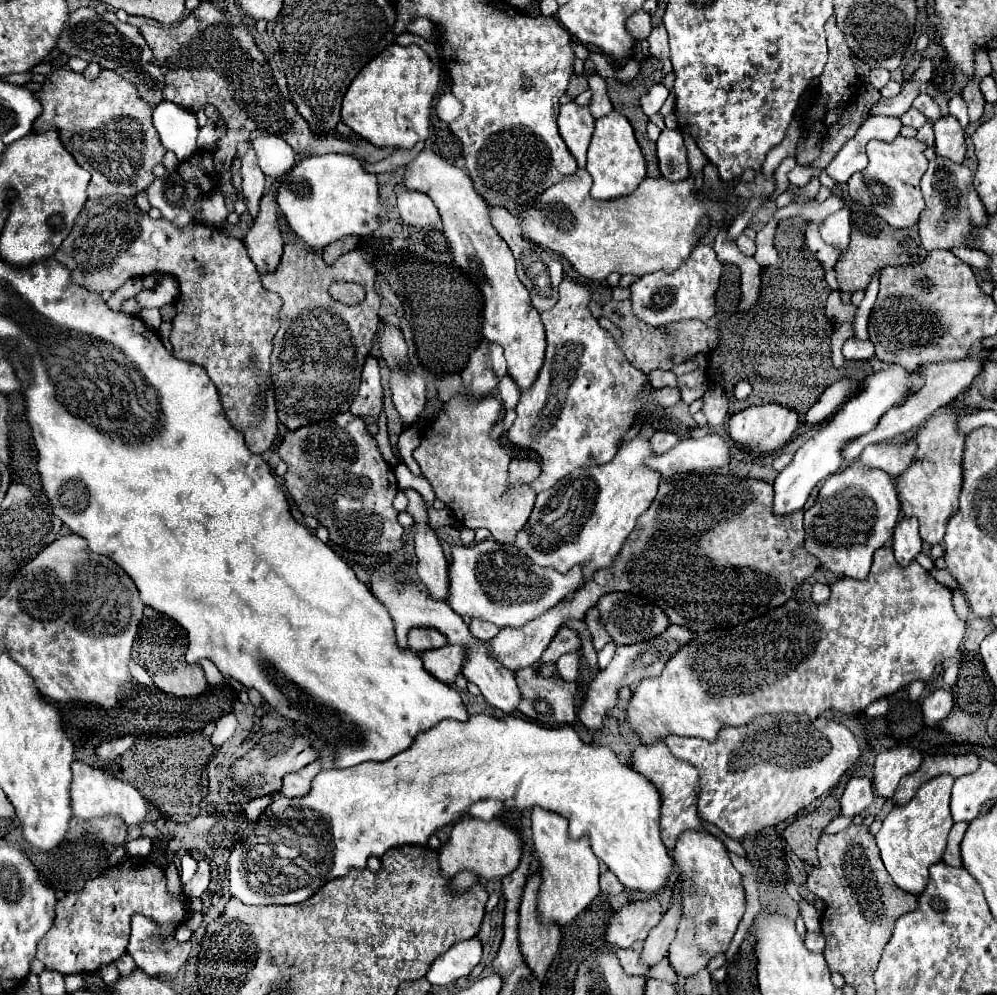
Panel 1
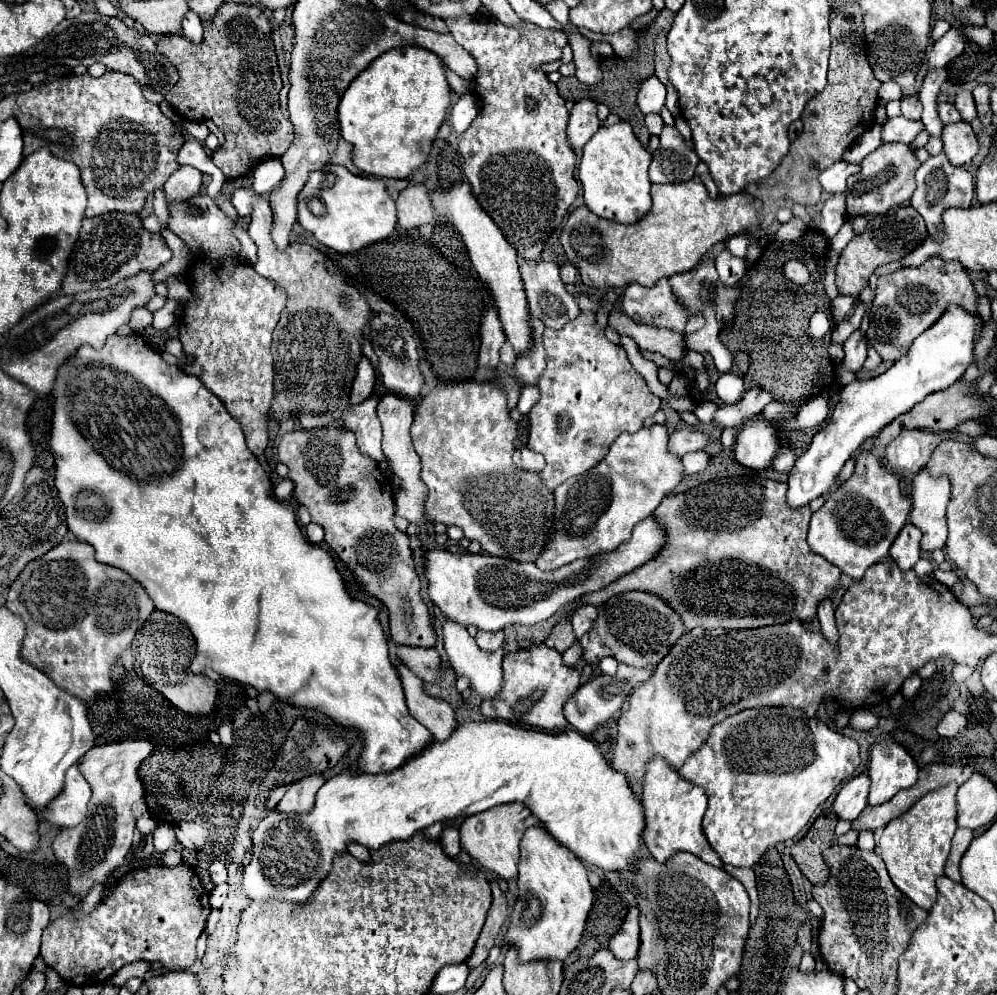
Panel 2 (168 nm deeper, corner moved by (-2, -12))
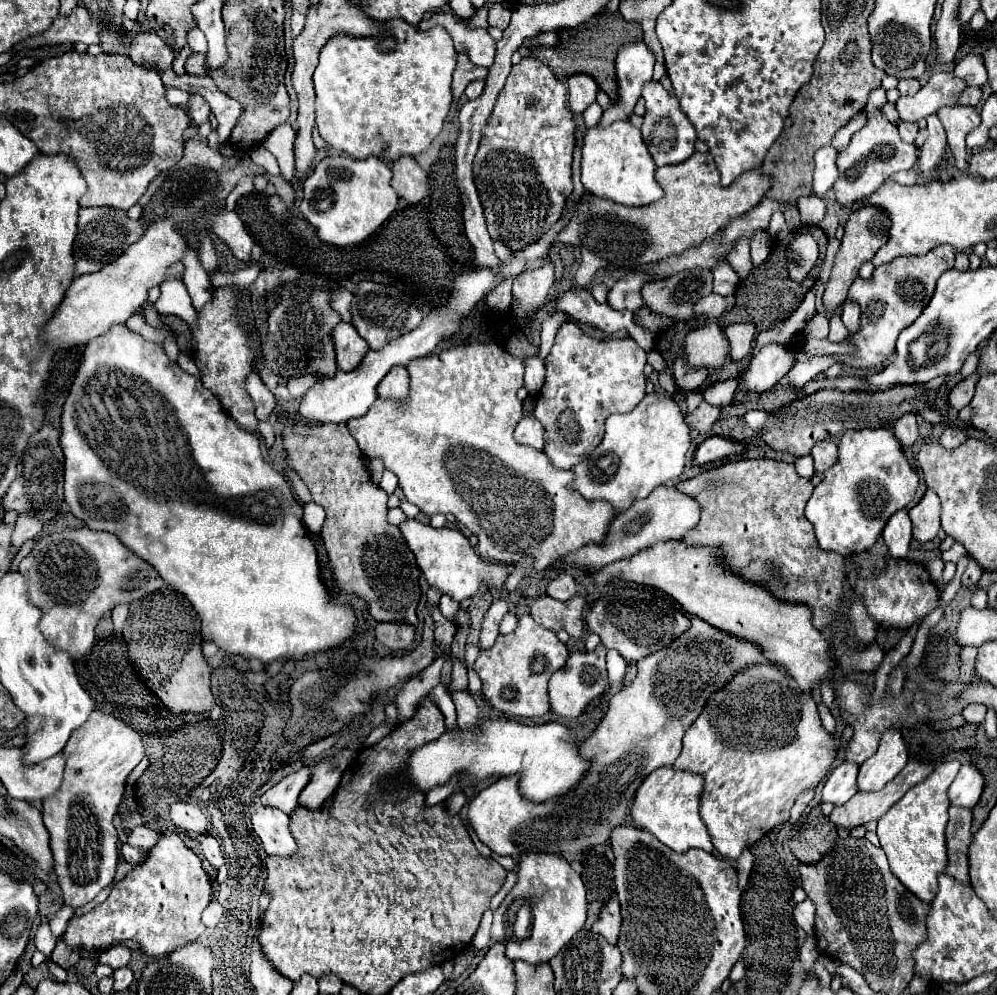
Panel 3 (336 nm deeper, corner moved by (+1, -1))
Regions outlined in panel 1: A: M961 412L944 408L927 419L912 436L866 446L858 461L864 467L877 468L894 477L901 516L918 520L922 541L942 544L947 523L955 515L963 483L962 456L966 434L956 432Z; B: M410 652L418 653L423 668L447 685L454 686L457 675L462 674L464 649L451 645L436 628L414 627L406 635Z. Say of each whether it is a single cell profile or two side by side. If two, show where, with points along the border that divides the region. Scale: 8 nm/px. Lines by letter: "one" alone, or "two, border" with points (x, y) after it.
A: two, border (912, 435), (917, 445), (912, 460), (908, 467), (894, 479)
B: two, border (448, 643), (444, 646), (431, 647), (418, 653)

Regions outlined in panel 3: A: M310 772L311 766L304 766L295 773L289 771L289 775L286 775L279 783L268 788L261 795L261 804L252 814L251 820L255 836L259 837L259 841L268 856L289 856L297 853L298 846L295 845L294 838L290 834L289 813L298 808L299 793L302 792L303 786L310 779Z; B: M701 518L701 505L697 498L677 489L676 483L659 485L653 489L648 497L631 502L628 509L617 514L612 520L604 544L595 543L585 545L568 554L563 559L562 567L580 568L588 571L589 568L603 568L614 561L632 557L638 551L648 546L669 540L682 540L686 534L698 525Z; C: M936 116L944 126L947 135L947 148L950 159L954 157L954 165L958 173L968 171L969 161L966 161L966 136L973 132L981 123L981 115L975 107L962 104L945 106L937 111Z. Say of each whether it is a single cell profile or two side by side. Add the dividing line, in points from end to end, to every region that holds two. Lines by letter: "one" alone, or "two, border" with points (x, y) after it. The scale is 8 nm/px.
A: two, border (260, 805), (274, 806), (288, 814)
B: one
C: one

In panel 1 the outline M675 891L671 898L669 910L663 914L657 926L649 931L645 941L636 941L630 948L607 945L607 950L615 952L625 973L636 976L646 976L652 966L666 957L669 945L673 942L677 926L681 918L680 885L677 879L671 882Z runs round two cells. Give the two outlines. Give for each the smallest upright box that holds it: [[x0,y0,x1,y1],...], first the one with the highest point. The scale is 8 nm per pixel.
[[640,879,681,967],[606,941,651,976]]

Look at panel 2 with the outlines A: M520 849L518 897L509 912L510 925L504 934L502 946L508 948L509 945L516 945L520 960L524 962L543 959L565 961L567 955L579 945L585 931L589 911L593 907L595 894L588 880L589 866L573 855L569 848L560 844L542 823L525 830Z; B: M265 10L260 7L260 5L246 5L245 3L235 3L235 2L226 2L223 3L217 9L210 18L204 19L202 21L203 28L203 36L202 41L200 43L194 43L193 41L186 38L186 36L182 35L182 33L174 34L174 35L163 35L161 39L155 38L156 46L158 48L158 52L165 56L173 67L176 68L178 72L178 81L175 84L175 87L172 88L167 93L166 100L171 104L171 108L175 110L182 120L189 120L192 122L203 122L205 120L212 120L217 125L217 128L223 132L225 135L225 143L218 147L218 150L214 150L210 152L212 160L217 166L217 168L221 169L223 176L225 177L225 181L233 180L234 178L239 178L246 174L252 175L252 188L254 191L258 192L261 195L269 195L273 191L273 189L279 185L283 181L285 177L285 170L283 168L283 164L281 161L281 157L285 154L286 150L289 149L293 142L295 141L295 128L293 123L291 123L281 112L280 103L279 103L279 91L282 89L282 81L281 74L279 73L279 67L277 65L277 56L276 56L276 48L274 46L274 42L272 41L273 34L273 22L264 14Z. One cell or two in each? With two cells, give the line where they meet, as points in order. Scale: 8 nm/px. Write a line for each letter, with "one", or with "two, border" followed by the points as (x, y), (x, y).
A: one
B: two, border (279, 157), (270, 156), (260, 159), (252, 167), (251, 173)

